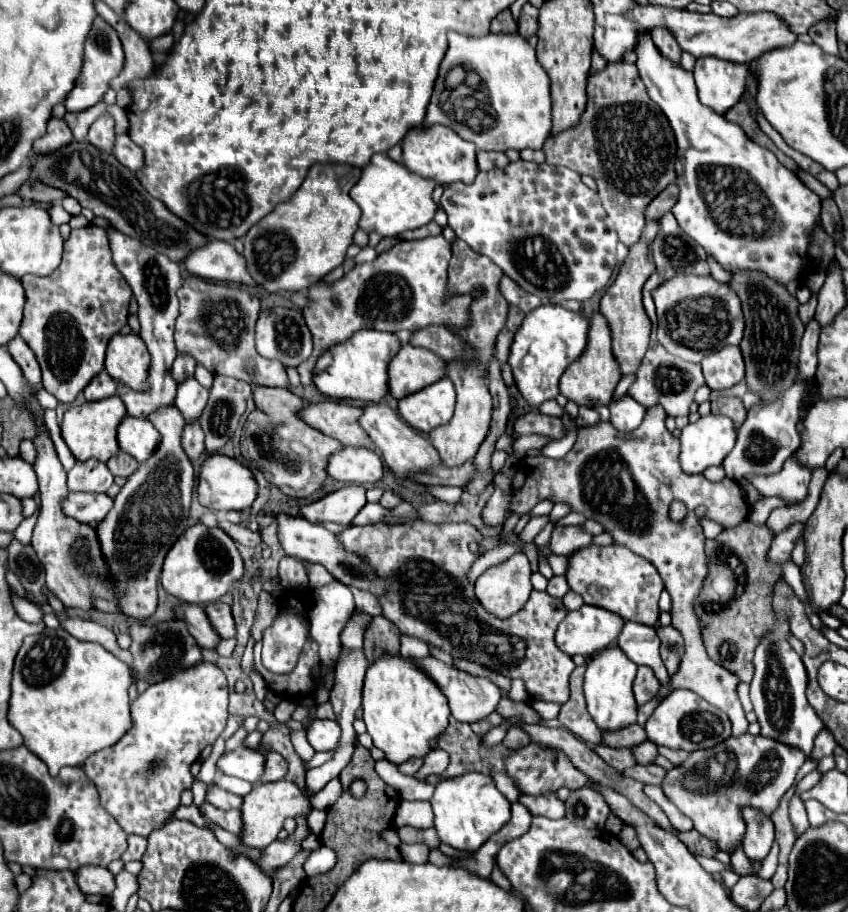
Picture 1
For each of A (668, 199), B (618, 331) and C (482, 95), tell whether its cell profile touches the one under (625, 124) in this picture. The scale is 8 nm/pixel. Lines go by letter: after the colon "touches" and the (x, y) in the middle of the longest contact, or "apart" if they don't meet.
A: touches (651, 201)
B: touches (640, 235)
C: touches (545, 142)

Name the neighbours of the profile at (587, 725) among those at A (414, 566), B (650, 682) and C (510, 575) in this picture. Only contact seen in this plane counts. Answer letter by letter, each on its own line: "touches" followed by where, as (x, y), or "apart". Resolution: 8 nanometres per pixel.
A: touches (568, 686)
B: apart
C: apart

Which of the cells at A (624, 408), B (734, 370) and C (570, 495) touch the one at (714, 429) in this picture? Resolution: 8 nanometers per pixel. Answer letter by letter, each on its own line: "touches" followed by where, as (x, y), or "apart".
A: apart
B: apart
C: touches (679, 462)

